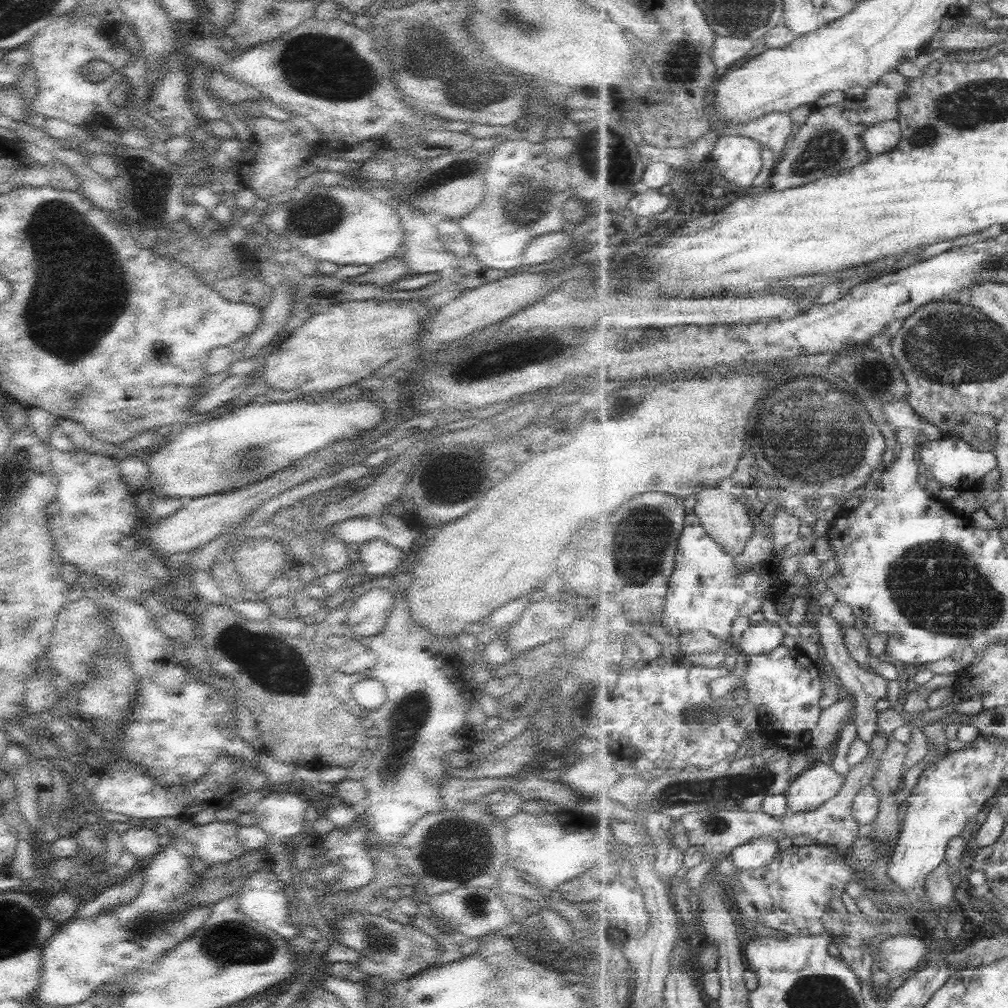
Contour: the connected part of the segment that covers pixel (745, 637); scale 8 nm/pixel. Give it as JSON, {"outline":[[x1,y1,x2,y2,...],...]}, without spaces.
{"outline":[[761,621,750,625,734,644,745,655,770,653,785,640,785,632,771,621]]}

